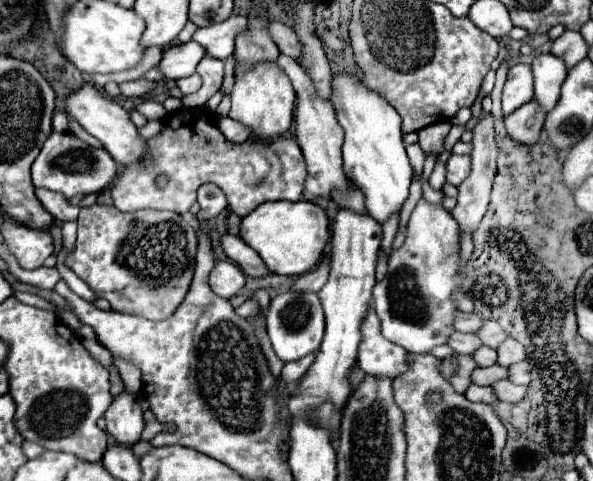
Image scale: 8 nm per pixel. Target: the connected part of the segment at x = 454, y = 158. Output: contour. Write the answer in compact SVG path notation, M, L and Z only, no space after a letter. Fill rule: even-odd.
M450 155L448 159L448 175L446 181L452 185L462 183L470 173L470 155Z

